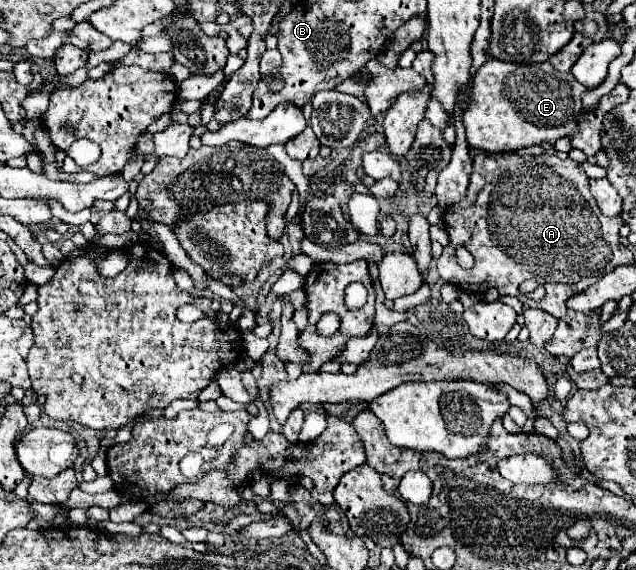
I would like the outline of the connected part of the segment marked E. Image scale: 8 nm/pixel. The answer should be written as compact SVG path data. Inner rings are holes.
M491 58L473 76L469 106L463 112L467 142L471 148L481 148L485 152L511 152L543 142L553 144L577 130L577 116L583 110L581 94L585 90L589 88L581 86L575 78L571 80L571 74L557 72L549 62L541 62L541 66L521 66L515 62L497 62L497 58Z

